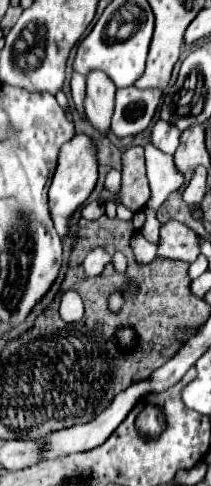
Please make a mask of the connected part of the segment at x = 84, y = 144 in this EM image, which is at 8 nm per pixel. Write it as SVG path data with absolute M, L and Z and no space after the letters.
M80 133L74 135L74 139L70 139L62 151L60 151L60 159L58 159L58 167L48 191L48 207L50 207L50 215L54 221L54 227L58 231L60 237L68 237L70 233L70 217L82 207L82 203L90 197L94 185L98 179L98 163L94 157L94 145L88 139L88 135Z

